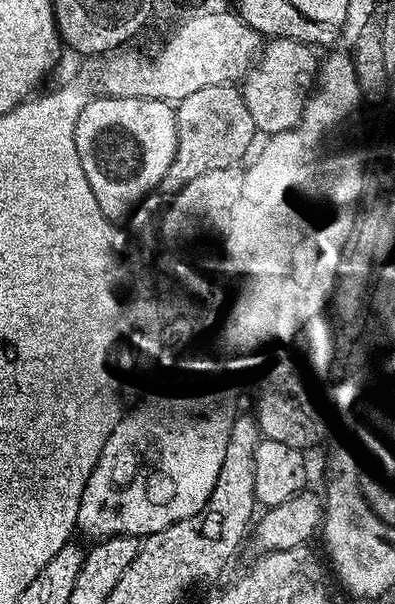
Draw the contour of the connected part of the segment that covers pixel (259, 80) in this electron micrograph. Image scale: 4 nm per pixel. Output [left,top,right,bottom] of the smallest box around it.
[240,36,319,133]

